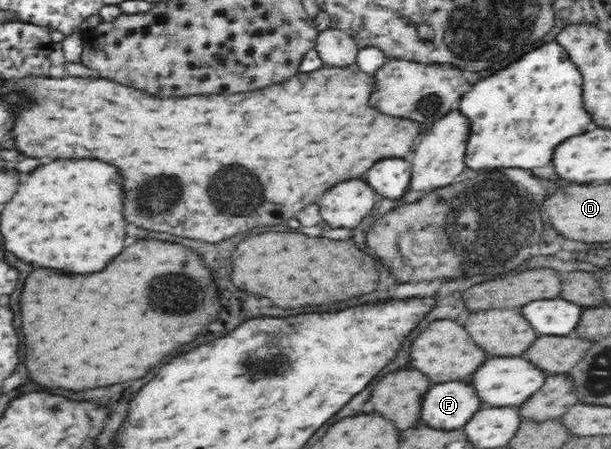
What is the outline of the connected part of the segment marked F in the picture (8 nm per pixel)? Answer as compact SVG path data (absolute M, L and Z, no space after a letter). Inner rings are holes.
M459 381L437 383L425 395L421 403L421 421L435 429L459 429L479 409L475 391Z

